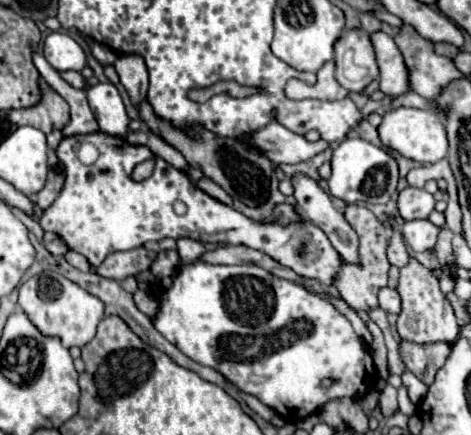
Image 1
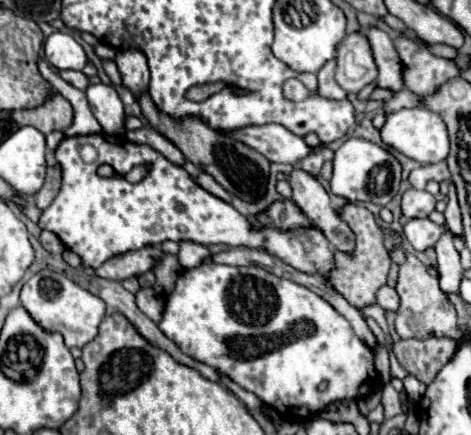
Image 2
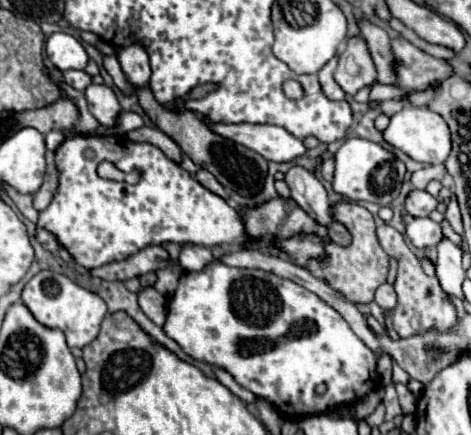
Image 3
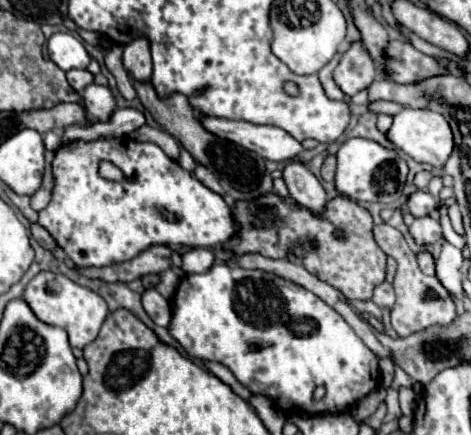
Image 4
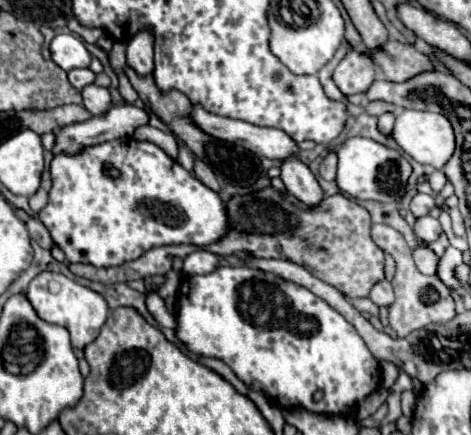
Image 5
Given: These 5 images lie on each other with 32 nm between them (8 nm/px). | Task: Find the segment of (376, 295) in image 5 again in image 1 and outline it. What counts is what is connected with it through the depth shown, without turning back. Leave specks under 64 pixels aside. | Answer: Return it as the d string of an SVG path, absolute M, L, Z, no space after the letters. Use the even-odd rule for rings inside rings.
M388 286L378 292L378 302L380 302L380 308L386 312L394 312L394 314L400 312L400 296L396 290L392 290Z

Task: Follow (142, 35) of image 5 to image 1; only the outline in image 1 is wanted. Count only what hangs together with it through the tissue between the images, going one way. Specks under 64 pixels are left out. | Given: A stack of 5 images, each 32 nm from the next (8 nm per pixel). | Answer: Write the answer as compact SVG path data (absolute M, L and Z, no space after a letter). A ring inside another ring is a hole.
M118 54L114 66L120 76L120 84L130 94L130 100L134 104L140 104L148 92L148 68L144 64L144 58L140 54Z

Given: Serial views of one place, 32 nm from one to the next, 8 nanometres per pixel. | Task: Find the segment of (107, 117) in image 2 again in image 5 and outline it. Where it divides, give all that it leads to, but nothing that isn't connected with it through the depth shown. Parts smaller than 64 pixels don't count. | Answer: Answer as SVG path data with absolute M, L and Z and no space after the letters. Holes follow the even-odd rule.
M90 84L82 90L82 104L84 108L92 114L92 116L98 116L100 112L106 112L110 106L112 106L112 98L110 98L110 92L106 88L100 88L96 84Z

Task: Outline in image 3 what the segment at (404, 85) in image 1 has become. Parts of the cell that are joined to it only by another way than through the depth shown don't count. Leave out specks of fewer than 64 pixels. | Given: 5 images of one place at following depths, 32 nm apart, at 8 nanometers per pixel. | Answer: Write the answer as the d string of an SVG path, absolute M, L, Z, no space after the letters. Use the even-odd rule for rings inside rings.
M358 16L358 26L362 32L362 38L368 44L368 50L372 54L372 60L378 70L378 78L382 84L396 84L394 68L392 68L392 52L390 52L390 38L384 28L374 24L372 20L364 20Z

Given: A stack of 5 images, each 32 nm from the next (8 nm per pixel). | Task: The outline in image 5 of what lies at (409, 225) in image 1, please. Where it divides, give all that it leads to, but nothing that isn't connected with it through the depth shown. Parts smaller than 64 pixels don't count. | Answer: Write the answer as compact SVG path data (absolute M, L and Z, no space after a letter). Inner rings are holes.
M422 216L416 220L416 226L414 226L414 234L418 240L422 240L424 244L430 244L434 240L438 240L438 236L442 234L442 226L438 222L438 218L432 218L432 216Z

